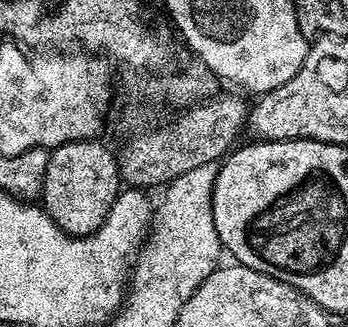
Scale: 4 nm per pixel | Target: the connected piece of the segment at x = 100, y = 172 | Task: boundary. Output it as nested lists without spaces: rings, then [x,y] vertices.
[[[99,139],[70,141],[50,150],[41,207],[68,237],[88,237],[96,233],[120,195],[119,162],[116,154],[110,153],[101,142]]]

